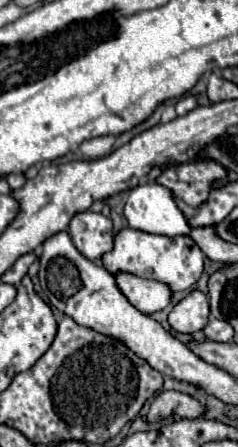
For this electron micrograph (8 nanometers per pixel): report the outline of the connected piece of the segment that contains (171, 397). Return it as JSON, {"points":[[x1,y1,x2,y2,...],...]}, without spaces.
{"points":[[170,390,170,392,160,392,154,402,150,404,150,412,148,412,148,422,156,424,158,420,164,420,168,418,170,414,178,414,180,418,200,418,204,416,206,412,206,406,200,404,196,398,192,398,190,394,184,394,184,392,176,392,176,390]]}

